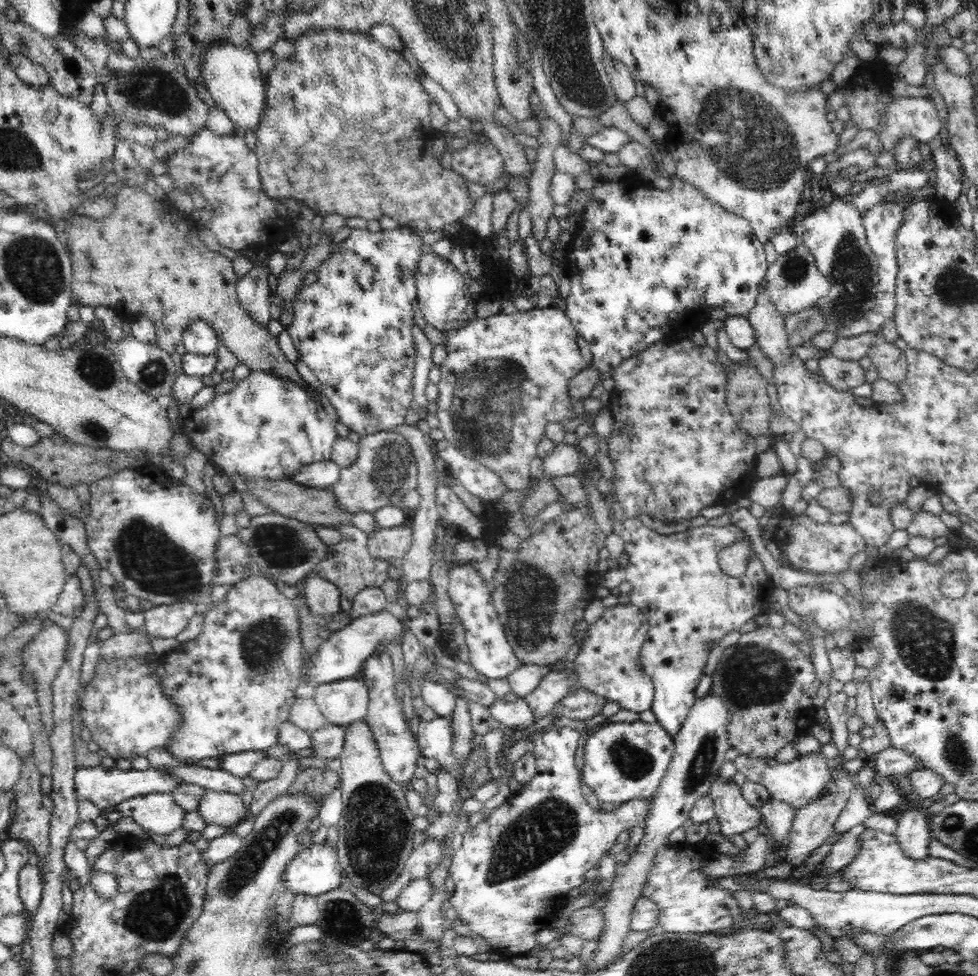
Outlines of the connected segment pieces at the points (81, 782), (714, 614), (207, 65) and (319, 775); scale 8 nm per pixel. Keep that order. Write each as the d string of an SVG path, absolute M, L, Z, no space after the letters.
M98 765L94 768L79 768L75 772L74 787L76 787L76 799L91 800L96 808L103 810L110 806L116 806L124 803L129 798L144 793L168 793L170 794L176 786L178 779L164 773L162 769L148 767L145 770L130 769L128 771L115 768L106 769Z
M631 518L624 519L622 523L614 523L613 532L623 539L629 564L626 568L614 565L599 578L598 584L611 590L624 580L629 582L632 585L632 590L629 592L632 605L649 619L647 640L643 644L637 666L640 666L640 670L652 679L655 686L650 709L655 714L656 721L674 739L695 703L695 690L704 675L704 667L708 660L708 642L720 641L728 632L738 631L740 627L751 622L767 609L764 604L766 576L764 576L763 561L759 559L758 553L752 551L748 558L748 566L740 577L728 576L723 571L719 565L720 551L732 546L738 540L747 540L752 544L748 534L734 525L722 527L704 525L690 527L684 532L662 535L646 527L641 518Z
M229 38L226 42L216 42L204 54L202 75L204 75L204 86L213 98L211 104L222 109L234 124L237 122L245 131L252 129L258 132L258 121L266 104L267 81L262 78L256 56L257 53L249 47L240 47Z
M313 767L299 769L287 794L300 793L301 795L304 793L306 796L314 797L318 805L322 807L326 796L338 786L340 780L340 775L327 767L323 769Z

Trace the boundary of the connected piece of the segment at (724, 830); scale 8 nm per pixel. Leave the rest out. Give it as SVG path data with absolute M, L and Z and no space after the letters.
M718 774L709 794L720 822L720 834L725 838L742 835L750 828L764 823L760 809L748 804L732 777L726 781Z

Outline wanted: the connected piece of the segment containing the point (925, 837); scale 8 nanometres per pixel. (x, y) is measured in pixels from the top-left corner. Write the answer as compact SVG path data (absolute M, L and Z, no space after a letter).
M910 806L912 808L906 810L897 821L898 828L894 836L906 857L925 860L929 856L928 846L932 837L930 818L922 806Z

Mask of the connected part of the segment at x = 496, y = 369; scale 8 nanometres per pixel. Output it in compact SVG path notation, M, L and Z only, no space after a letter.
M548 307L545 309L530 309L529 311L518 311L513 314L505 314L500 312L495 315L490 315L488 318L478 318L477 316L468 321L464 328L451 329L448 331L446 342L446 351L448 352L446 360L439 367L442 372L441 380L438 382L440 396L437 399L439 419L439 427L444 432L444 439L458 451L462 451L468 458L476 460L493 472L494 475L502 481L505 490L522 490L530 486L531 474L529 472L532 458L537 456L538 442L544 438L544 428L548 422L565 423L575 417L573 414L573 401L569 394L569 383L573 377L576 377L584 368L590 366L582 357L579 345L577 344L576 329L571 324L571 320L566 316L566 313L559 310L558 307Z

